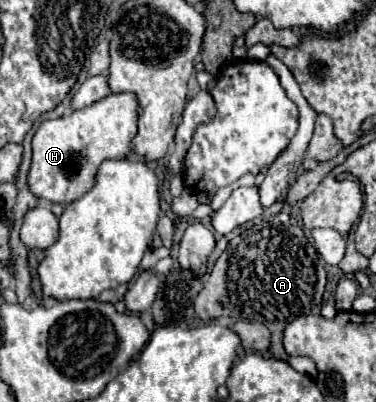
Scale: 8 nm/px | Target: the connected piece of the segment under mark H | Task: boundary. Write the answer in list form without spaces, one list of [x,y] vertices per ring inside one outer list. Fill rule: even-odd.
[[[130,92],[110,94],[92,106],[74,110],[68,116],[40,124],[32,140],[32,166],[28,186],[44,200],[72,204],[92,186],[104,160],[126,158],[132,152],[132,138],[138,134],[138,98]]]

